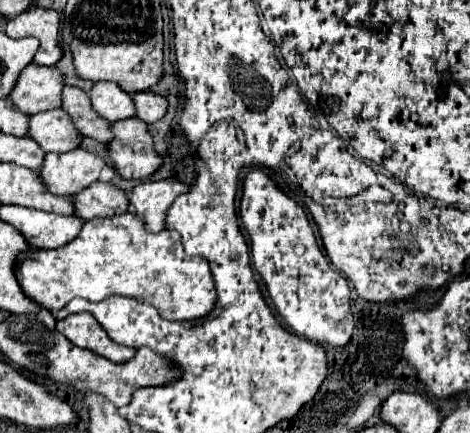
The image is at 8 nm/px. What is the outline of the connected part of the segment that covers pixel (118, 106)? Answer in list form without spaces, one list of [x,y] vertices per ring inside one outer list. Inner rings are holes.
[[[96,83],[90,91],[90,99],[94,111],[98,111],[98,115],[102,115],[110,123],[136,115],[132,95],[122,91],[118,83]]]

